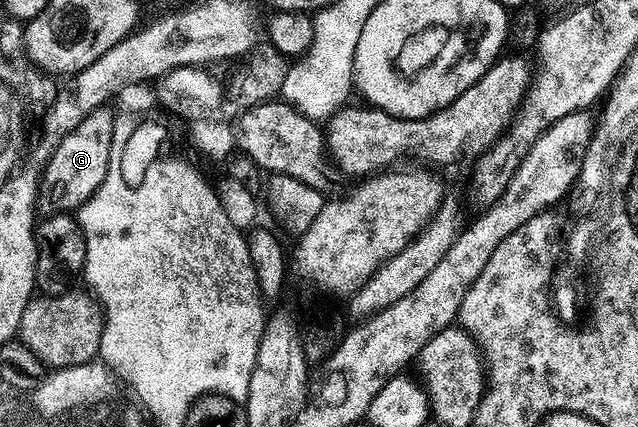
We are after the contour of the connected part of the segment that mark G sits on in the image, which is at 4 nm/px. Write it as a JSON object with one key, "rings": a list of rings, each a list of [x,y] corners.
{"rings":[[[105,106],[86,114],[74,130],[58,144],[54,158],[46,166],[43,178],[40,179],[39,203],[44,204],[52,214],[72,214],[83,206],[88,199],[102,186],[108,173],[112,139],[116,137],[117,121],[112,120],[111,107]]]}

